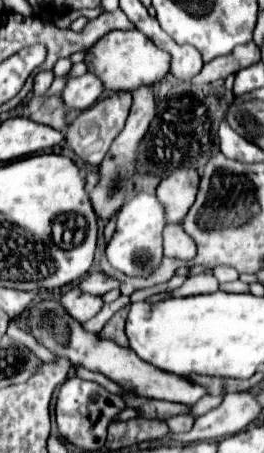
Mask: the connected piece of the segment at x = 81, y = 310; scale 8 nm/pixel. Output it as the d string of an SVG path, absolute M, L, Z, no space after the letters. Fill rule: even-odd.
M71 286L63 296L61 296L61 304L65 306L65 310L79 320L81 324L85 324L87 320L91 320L103 306L103 298L83 292L79 286Z

